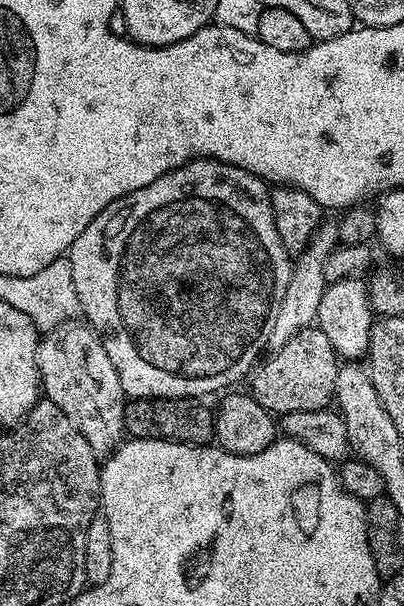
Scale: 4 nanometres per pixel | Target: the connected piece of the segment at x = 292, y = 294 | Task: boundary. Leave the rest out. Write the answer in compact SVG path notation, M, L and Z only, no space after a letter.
M324 220L314 232L309 246L302 253L299 253L294 267L291 269L288 289L284 292L279 313L276 314L275 326L272 326L272 331L269 334L267 347L271 351L284 346L289 338L315 323L320 308L320 299L323 298L323 292L327 285L324 278L324 266L327 264L327 258L337 247L339 247L338 223L334 220L331 220L331 222Z

